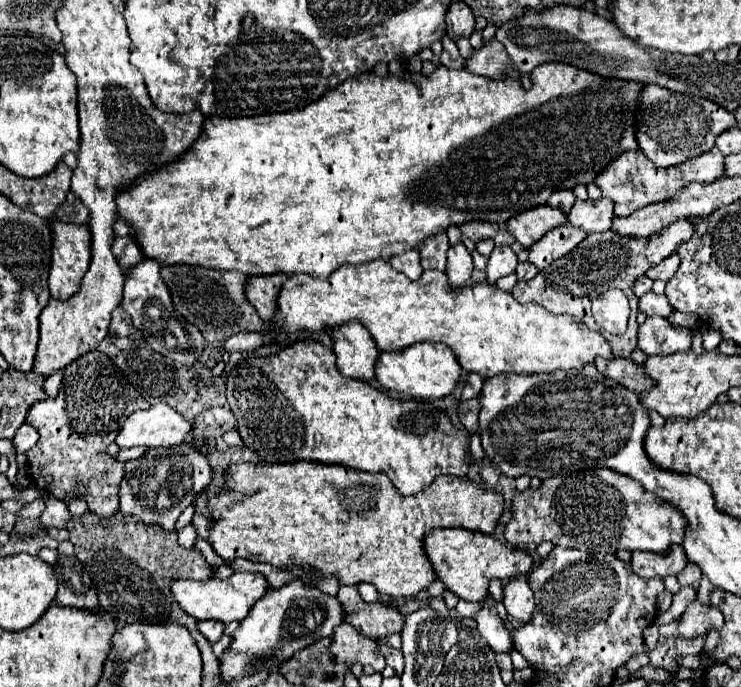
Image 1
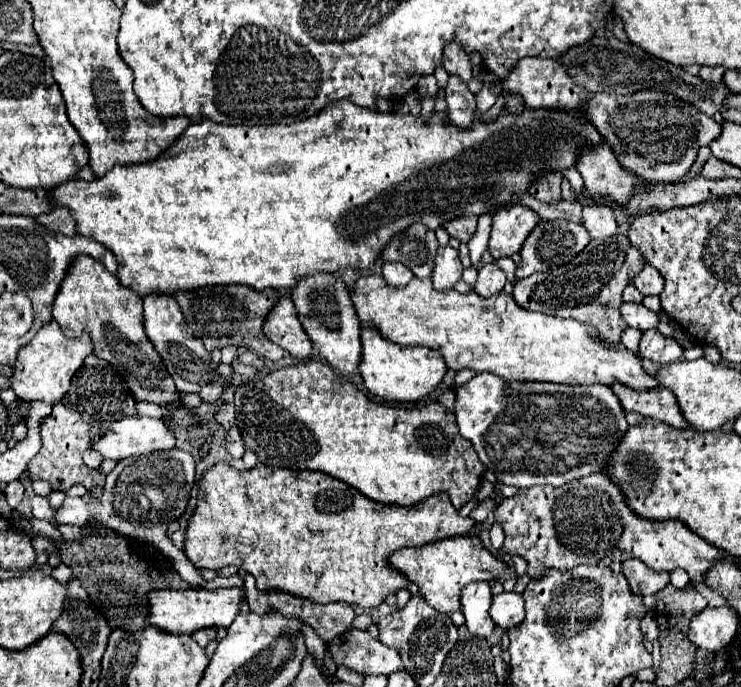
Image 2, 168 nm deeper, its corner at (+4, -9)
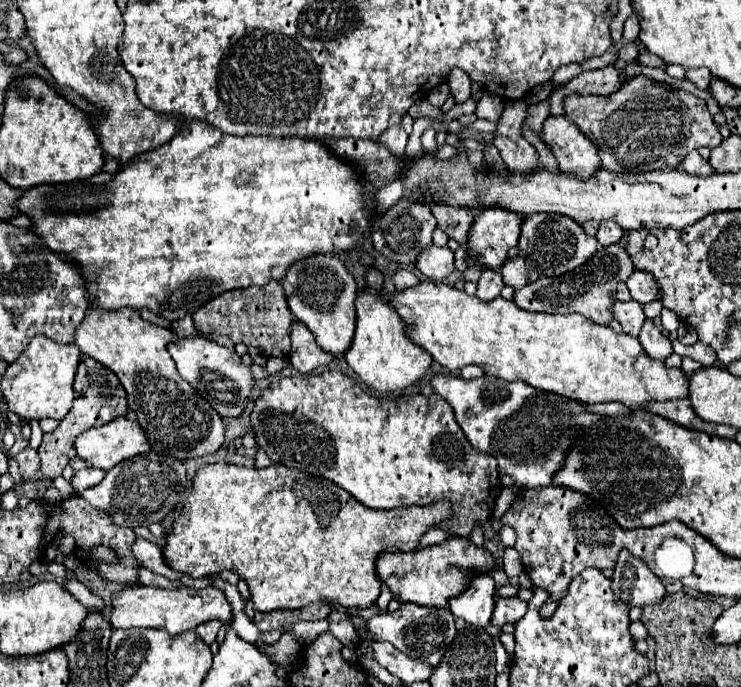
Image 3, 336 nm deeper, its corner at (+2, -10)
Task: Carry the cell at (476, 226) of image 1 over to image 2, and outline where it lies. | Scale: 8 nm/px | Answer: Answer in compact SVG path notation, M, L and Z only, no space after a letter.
M462 217L462 219L450 221L450 223L446 225L446 231L450 233L450 237L456 237L456 239L460 239L462 243L468 243L468 241L472 239L472 235L476 233L476 221L478 221L478 219Z

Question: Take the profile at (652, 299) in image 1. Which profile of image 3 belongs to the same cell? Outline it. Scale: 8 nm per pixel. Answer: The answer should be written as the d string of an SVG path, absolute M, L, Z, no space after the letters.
M614 300L612 304L612 316L622 324L622 330L630 336L638 336L642 322L646 320L644 312L642 312L642 304L630 300L630 302L620 302Z

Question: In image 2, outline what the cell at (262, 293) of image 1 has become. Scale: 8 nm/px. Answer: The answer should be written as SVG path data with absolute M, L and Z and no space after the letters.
M290 293L282 295L264 319L264 335L286 349L296 359L306 359L312 353L312 341L302 329Z

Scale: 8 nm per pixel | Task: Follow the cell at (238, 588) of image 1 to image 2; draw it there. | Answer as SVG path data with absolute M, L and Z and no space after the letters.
M240 587L230 589L188 589L188 591L176 591L176 589L160 589L152 591L148 595L152 601L152 621L150 625L156 625L160 629L168 629L168 633L194 633L198 629L206 627L230 627L234 617L240 611L240 603L246 599L246 591Z

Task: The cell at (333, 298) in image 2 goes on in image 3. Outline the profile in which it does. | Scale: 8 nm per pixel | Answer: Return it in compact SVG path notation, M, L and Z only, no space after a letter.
M314 254L310 258L302 258L294 262L282 280L282 288L288 300L292 314L314 332L316 342L332 352L334 356L342 356L352 342L354 326L356 326L356 282L338 256Z

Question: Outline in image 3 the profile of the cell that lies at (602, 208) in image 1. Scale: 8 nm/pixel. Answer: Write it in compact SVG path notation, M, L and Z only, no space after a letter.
M602 222L602 224L600 224L600 230L598 230L598 234L596 234L596 238L598 238L598 242L600 242L602 246L618 244L618 242L622 240L622 236L624 236L624 230L622 230L616 222Z

